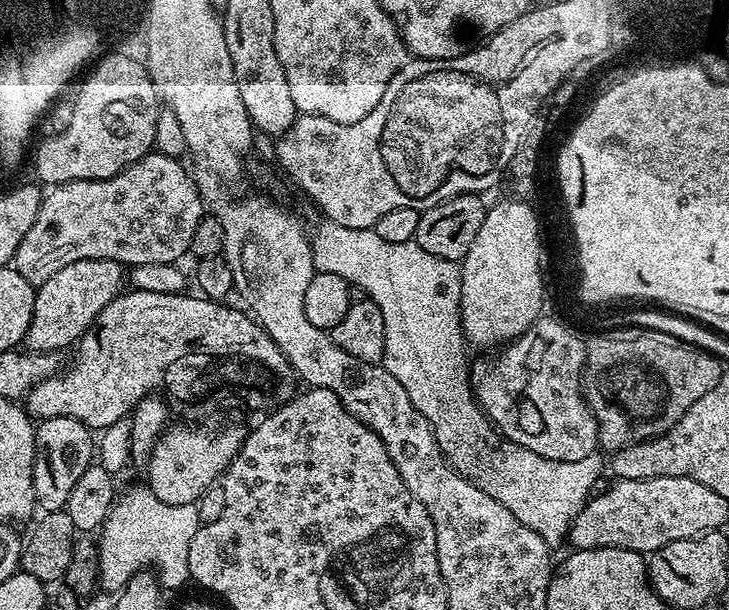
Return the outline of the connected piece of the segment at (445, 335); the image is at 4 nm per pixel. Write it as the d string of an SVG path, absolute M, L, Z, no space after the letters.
M324 220L311 233L312 261L317 272L338 274L348 284L362 286L366 290L369 300L382 310L382 322L386 326L386 350L382 361L384 369L394 378L398 378L402 390L414 402L418 414L430 422L434 438L444 452L444 457L452 465L452 469L466 479L478 490L490 494L522 526L530 526L538 538L542 538L549 546L564 544L568 538L568 531L578 518L582 506L588 503L593 495L600 475L606 472L606 460L599 451L586 454L586 458L577 458L574 462L558 462L550 458L542 458L526 446L518 446L514 442L504 439L492 427L491 420L484 415L479 404L476 403L476 393L472 390L470 379L470 359L464 353L466 341L464 327L460 324L460 303L462 302L462 274L460 264L454 260L438 258L438 254L429 254L422 250L415 240L410 242L385 242L378 238L378 234L371 228L351 228L338 226L333 220Z

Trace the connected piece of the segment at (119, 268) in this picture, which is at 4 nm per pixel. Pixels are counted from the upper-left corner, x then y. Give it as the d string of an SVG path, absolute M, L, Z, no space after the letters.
M82 258L50 274L50 278L36 288L34 314L30 314L30 326L24 335L27 351L60 354L64 352L63 348L71 349L95 322L98 314L102 314L112 299L120 295L125 284L125 265L102 258Z

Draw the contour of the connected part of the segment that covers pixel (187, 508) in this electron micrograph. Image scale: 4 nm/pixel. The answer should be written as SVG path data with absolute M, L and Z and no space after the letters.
M147 486L121 491L98 537L98 584L105 593L116 594L153 564L165 589L189 583L190 542L200 529L195 504L167 505L159 501Z

